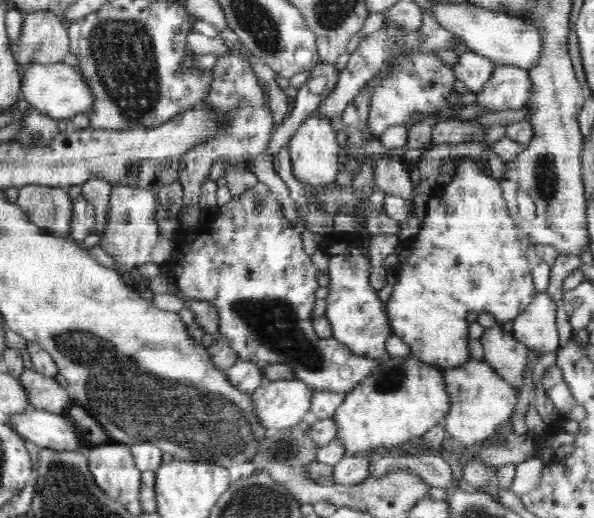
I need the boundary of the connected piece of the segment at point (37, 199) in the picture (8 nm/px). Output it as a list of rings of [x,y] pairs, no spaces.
[[[27,184],[19,188],[17,203],[24,209],[27,219],[52,235],[70,238],[72,200],[67,187],[51,187],[40,184]]]

